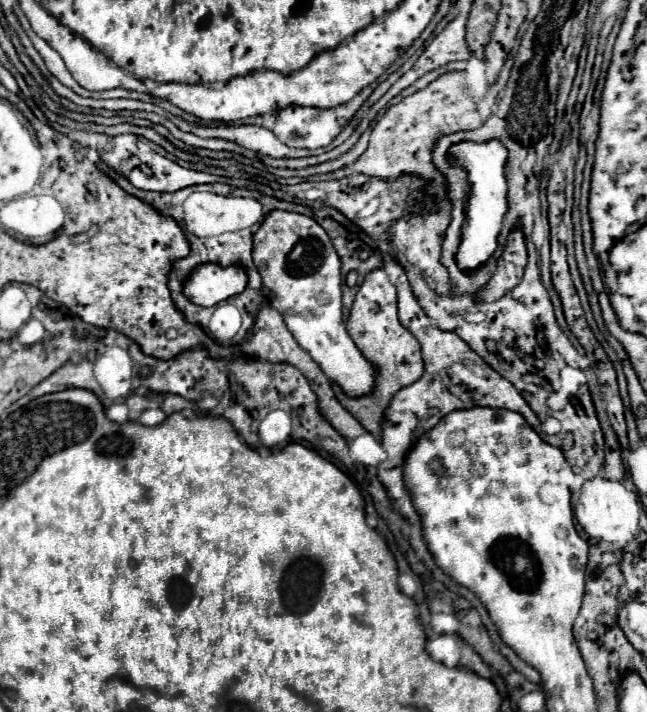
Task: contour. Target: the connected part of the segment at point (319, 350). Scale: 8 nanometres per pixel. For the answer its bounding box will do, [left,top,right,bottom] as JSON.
[251,210,377,394]

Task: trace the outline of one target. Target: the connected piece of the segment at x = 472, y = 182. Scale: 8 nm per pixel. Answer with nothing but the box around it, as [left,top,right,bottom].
[447,140,507,274]

